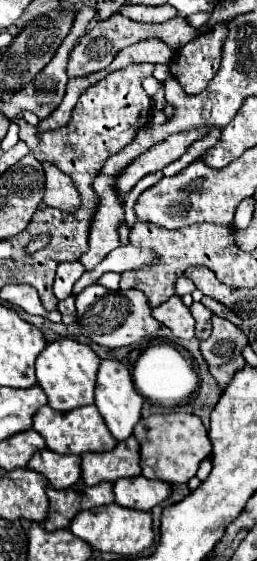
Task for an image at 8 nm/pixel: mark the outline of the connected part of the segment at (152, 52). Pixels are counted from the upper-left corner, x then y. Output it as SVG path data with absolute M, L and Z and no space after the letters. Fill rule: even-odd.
M147 38L139 44L133 44L129 48L123 48L115 60L109 64L109 68L103 70L103 76L127 68L132 63L151 63L169 65L173 60L173 50L159 38Z

